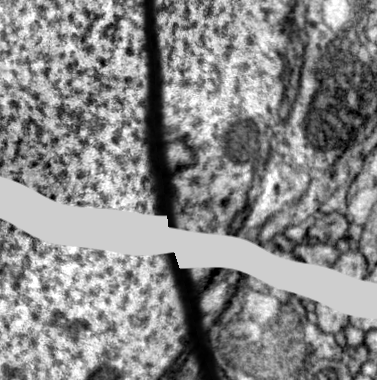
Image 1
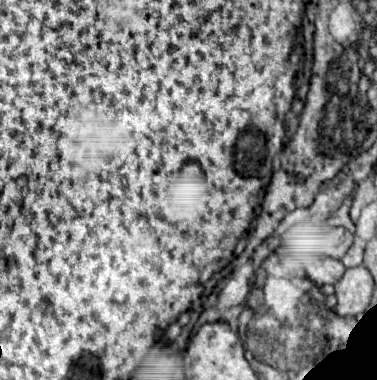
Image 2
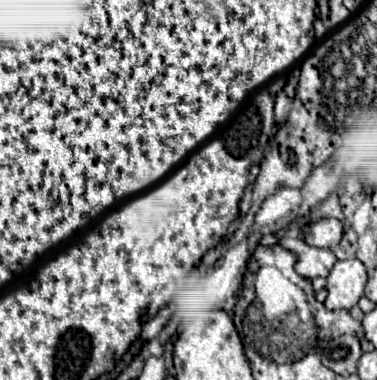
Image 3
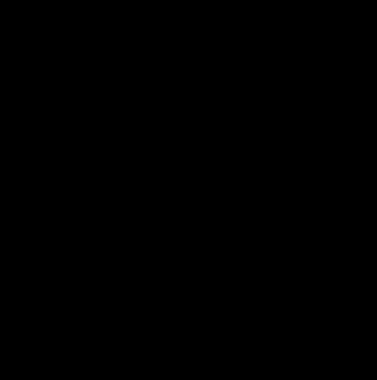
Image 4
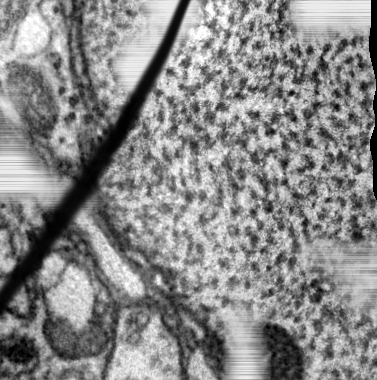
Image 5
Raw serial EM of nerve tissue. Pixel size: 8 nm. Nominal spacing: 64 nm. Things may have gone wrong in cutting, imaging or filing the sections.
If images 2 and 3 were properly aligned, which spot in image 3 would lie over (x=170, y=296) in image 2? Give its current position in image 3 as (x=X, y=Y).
(x=159, y=281)

